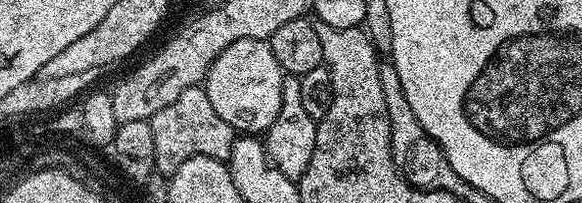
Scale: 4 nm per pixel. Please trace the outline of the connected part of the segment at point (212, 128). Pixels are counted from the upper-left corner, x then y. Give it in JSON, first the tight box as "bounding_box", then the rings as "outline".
{"bounding_box":[148,86,236,176],"outline":[[[205,86],[184,89],[184,93],[180,93],[180,97],[172,101],[172,105],[164,105],[164,109],[160,109],[160,113],[152,116],[148,122],[152,129],[152,137],[156,140],[154,166],[159,176],[174,175],[176,169],[184,165],[184,161],[197,155],[223,161],[230,158],[236,132],[232,125],[228,125],[228,121],[224,121],[224,117],[217,115],[212,101],[208,101]]]}

